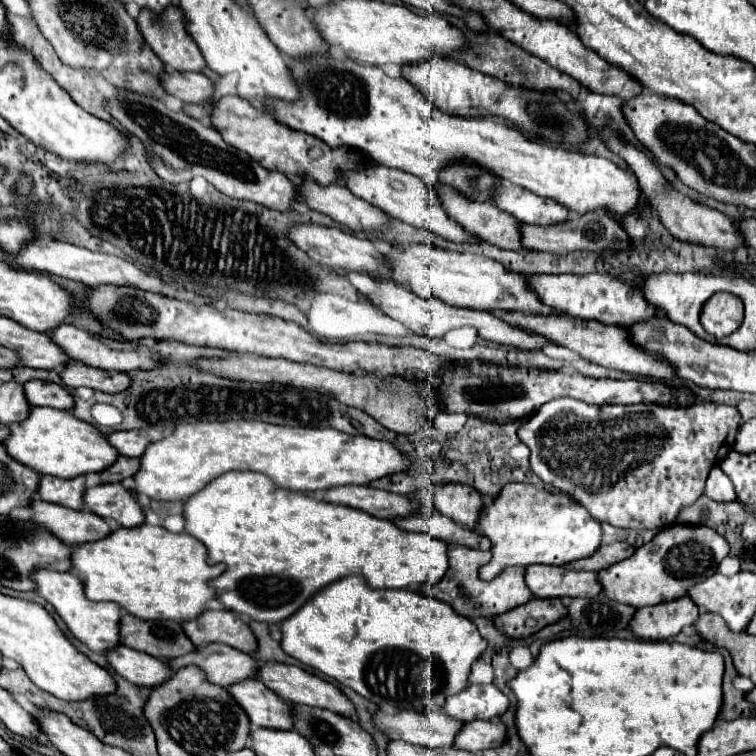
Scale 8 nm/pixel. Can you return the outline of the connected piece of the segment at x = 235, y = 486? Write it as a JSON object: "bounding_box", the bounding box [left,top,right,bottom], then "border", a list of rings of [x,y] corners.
{"bounding_box":[182,473,448,623],"border":[[[222,473],[184,501],[182,515],[186,519],[184,531],[206,545],[208,563],[226,565],[226,571],[210,581],[212,589],[216,591],[216,599],[222,601],[230,611],[248,615],[254,621],[280,623],[288,615],[298,611],[324,585],[346,575],[358,575],[366,579],[372,589],[404,589],[416,583],[434,585],[448,569],[446,543],[426,533],[402,531],[388,519],[378,519],[352,507],[330,505],[304,493],[278,489],[262,473]]]}

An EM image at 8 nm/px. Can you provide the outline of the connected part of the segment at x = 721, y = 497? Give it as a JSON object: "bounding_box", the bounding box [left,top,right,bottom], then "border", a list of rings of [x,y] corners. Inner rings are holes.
{"bounding_box":[704,467,736,501],"border":[[[714,467],[710,471],[704,495],[710,497],[710,499],[716,499],[716,501],[734,501],[736,499],[734,485],[732,485],[728,475],[720,467]]]}

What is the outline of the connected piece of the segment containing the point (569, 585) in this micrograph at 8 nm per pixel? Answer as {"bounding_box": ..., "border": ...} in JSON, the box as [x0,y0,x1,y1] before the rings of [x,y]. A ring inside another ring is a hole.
{"bounding_box":[524,565,600,597],"border":[[[530,565],[524,581],[536,597],[596,597],[600,583],[592,571],[574,571],[570,567]]]}

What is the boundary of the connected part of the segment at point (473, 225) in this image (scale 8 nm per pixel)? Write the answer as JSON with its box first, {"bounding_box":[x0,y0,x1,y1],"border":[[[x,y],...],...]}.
{"bounding_box":[432,185,526,251],"border":[[[432,185],[434,191],[438,191],[442,205],[446,207],[446,213],[452,215],[452,219],[456,219],[466,231],[470,231],[472,235],[476,235],[478,239],[492,243],[500,249],[508,249],[508,251],[526,251],[526,247],[522,245],[522,231],[520,231],[520,221],[514,219],[512,215],[508,215],[506,211],[500,211],[498,207],[494,207],[492,203],[478,203],[478,201],[470,201],[462,195],[458,195],[454,189],[446,187],[446,185]]]}

